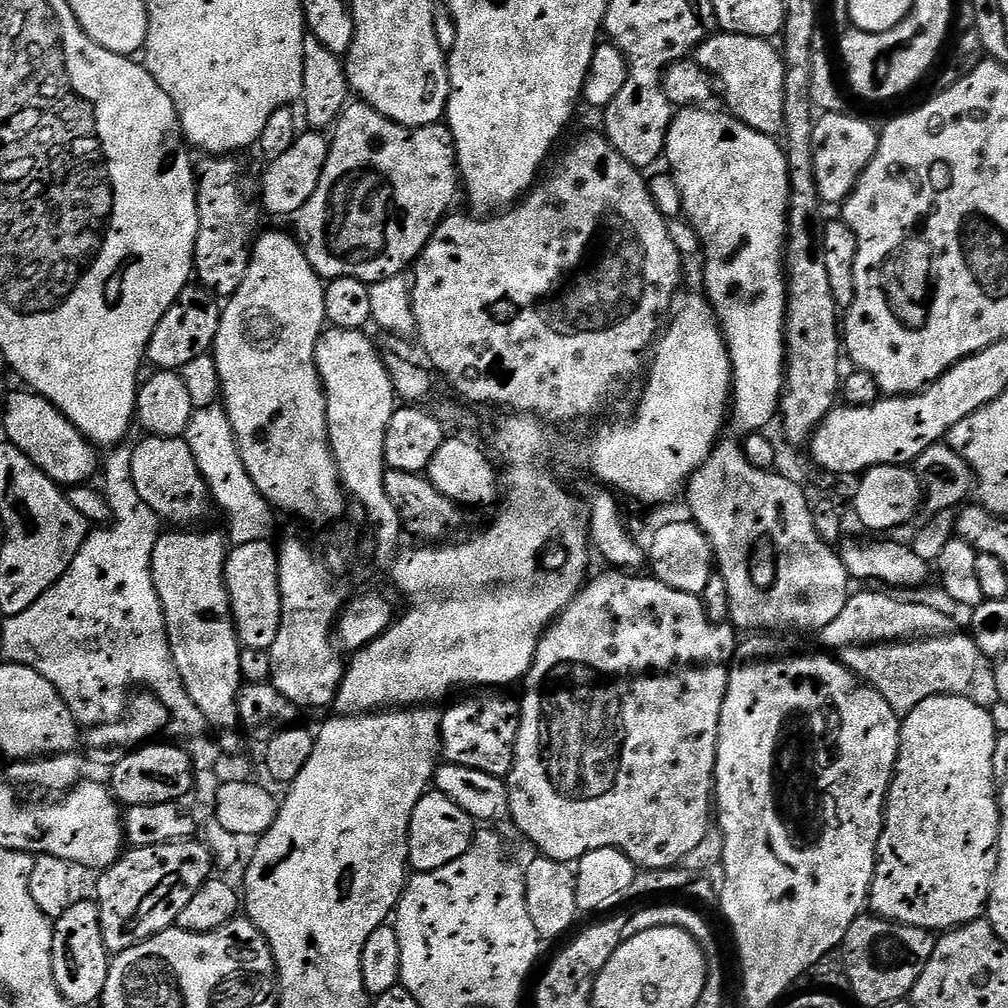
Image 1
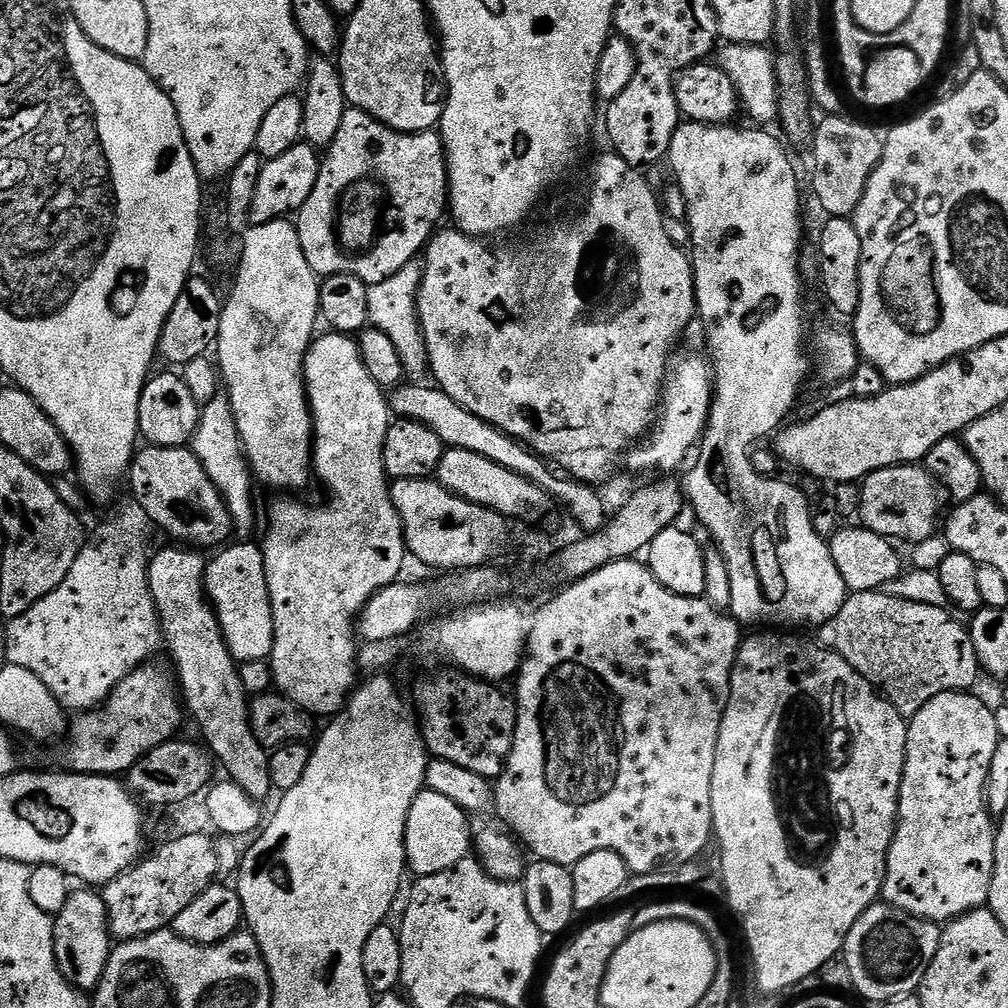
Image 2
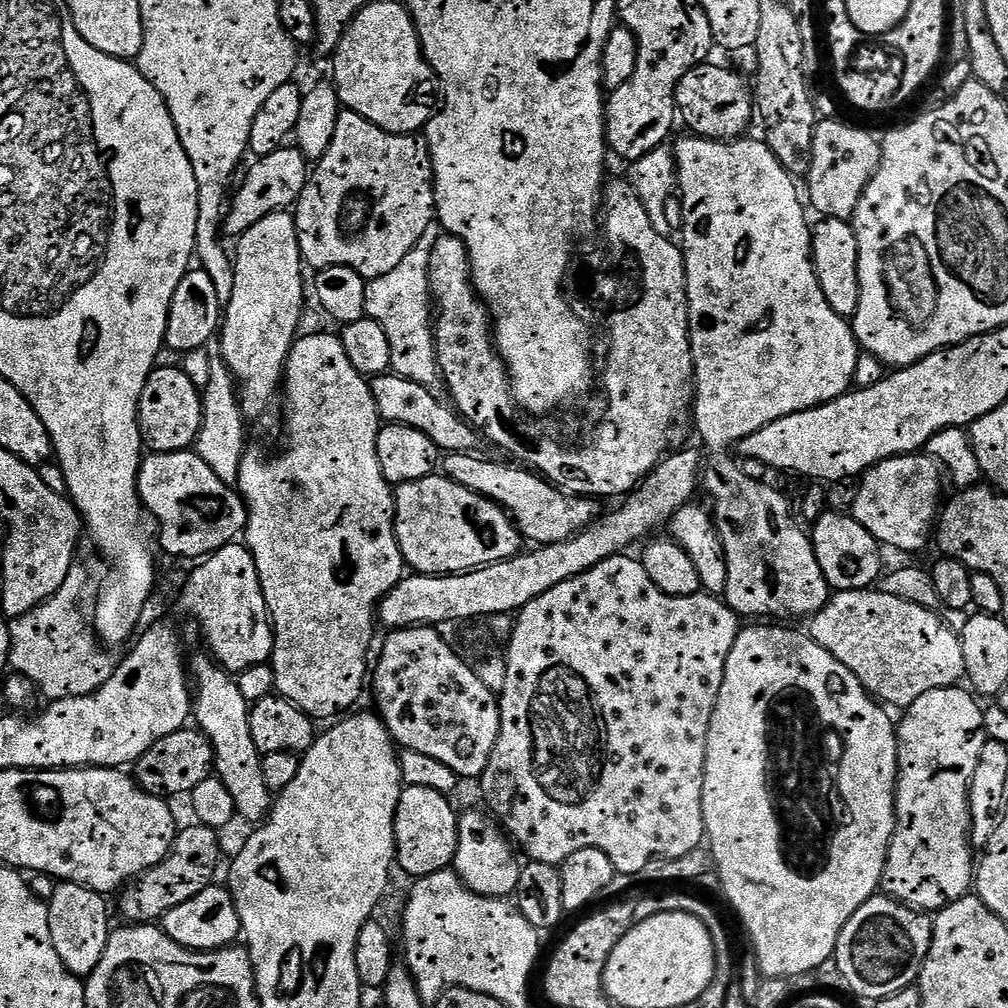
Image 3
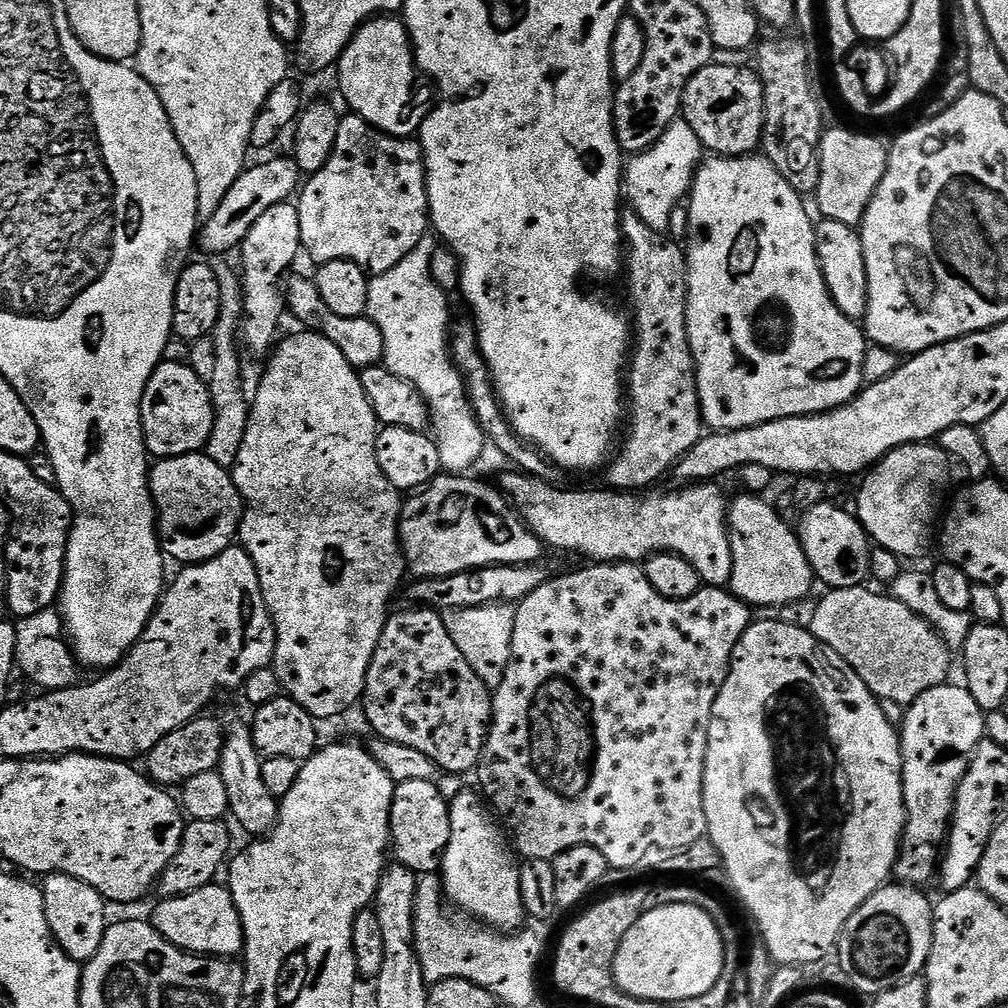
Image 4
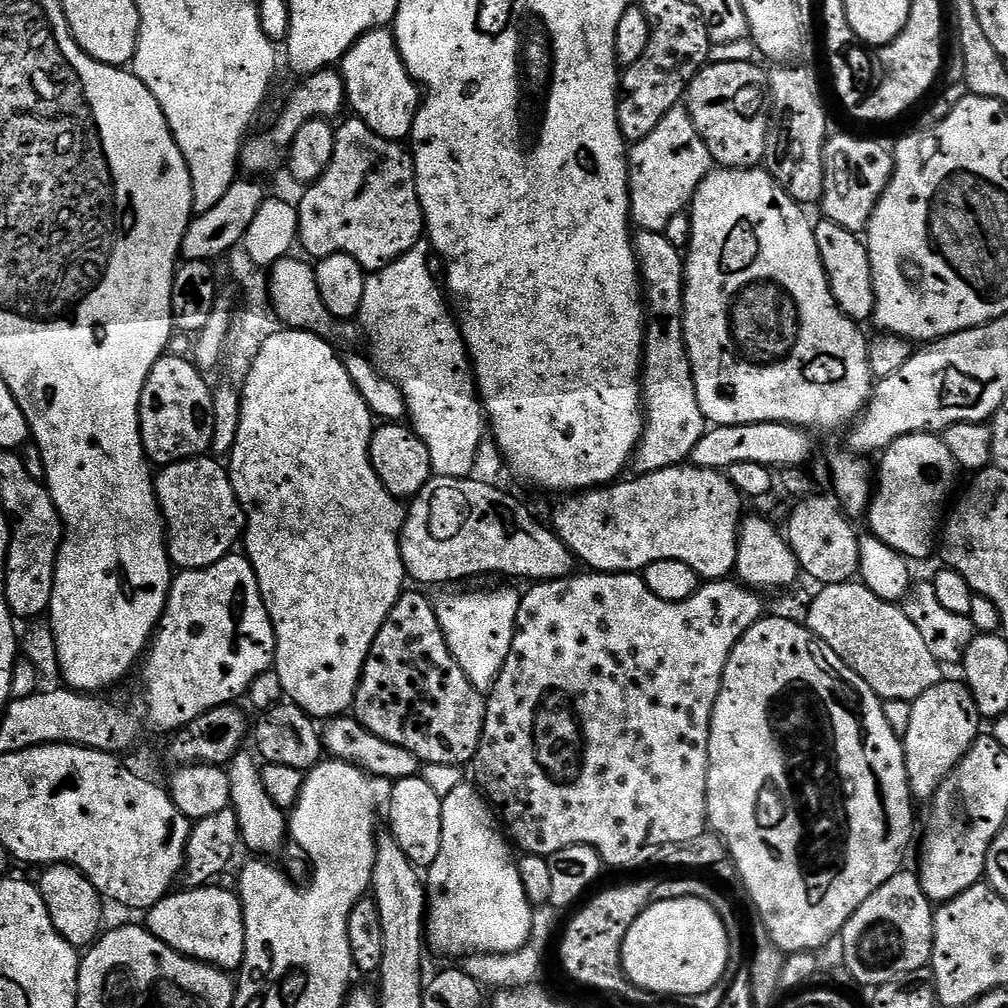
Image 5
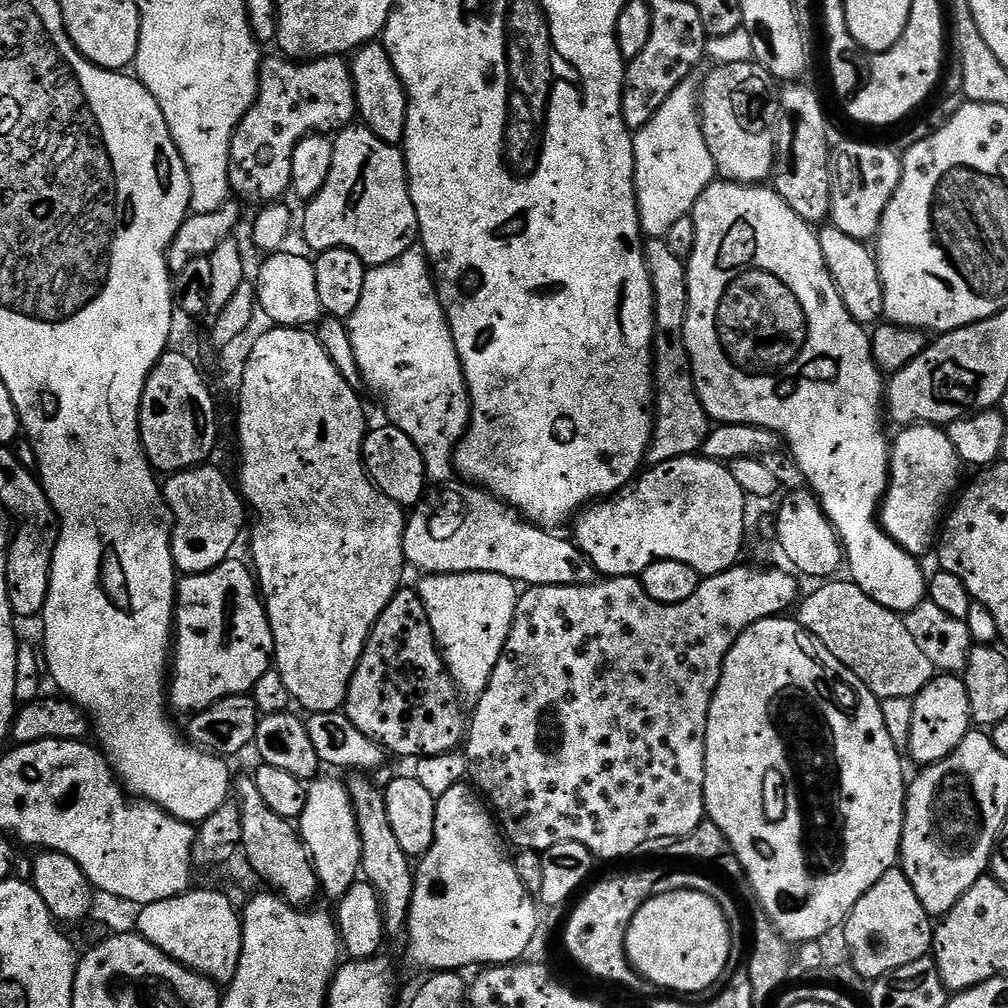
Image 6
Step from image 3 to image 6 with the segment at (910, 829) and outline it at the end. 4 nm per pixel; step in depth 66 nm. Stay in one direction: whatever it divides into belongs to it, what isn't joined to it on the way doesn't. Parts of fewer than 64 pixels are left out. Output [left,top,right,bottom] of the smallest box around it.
[906,675,973,766]

